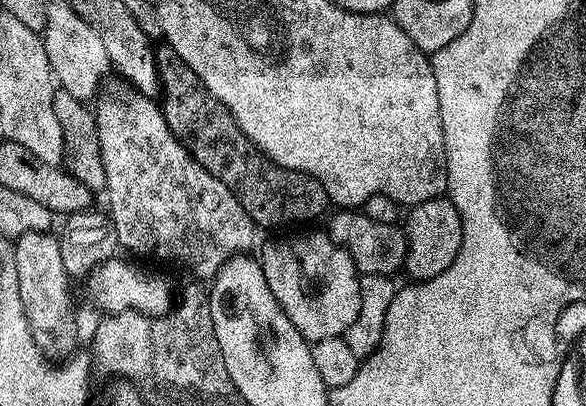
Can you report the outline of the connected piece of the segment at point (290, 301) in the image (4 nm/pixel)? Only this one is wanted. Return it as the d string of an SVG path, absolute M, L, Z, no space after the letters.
M324 231L305 232L302 236L285 236L282 240L269 240L262 246L259 259L263 278L267 278L267 286L271 286L271 294L275 294L279 306L283 306L287 318L291 318L295 330L299 330L305 340L312 342L344 336L351 322L355 322L361 301L361 276L353 265L353 259Z

